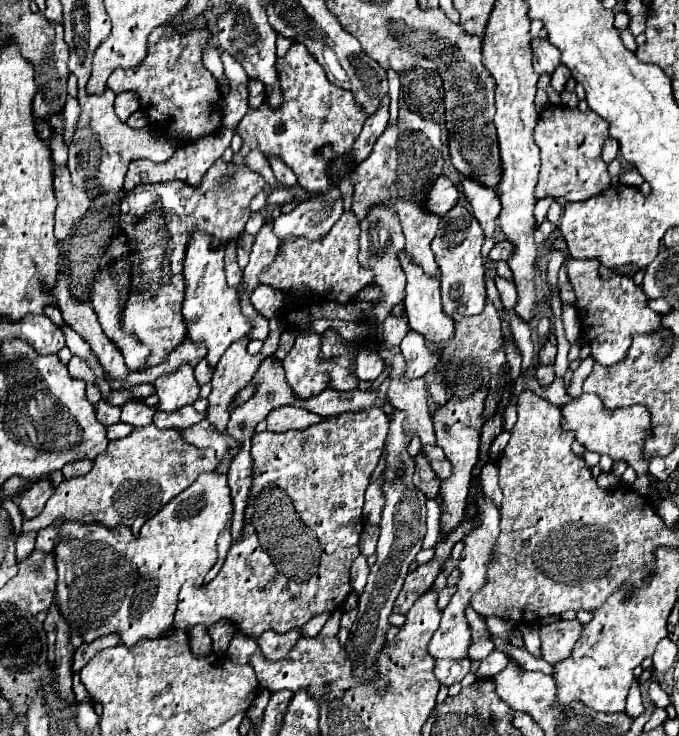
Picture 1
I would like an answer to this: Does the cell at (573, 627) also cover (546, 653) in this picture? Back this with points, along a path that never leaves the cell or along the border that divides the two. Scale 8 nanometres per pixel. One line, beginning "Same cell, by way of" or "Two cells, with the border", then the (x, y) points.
Same cell, by way of (557, 647)

